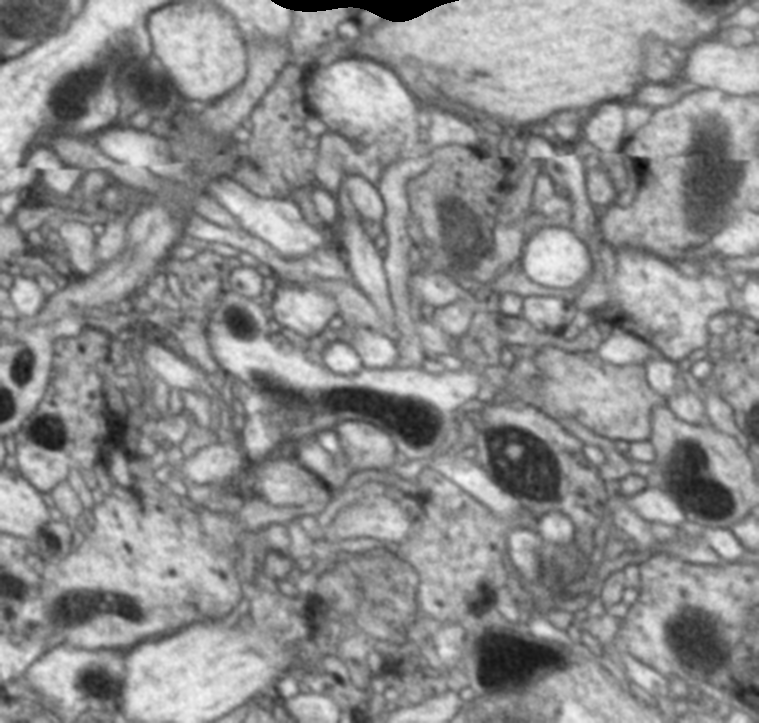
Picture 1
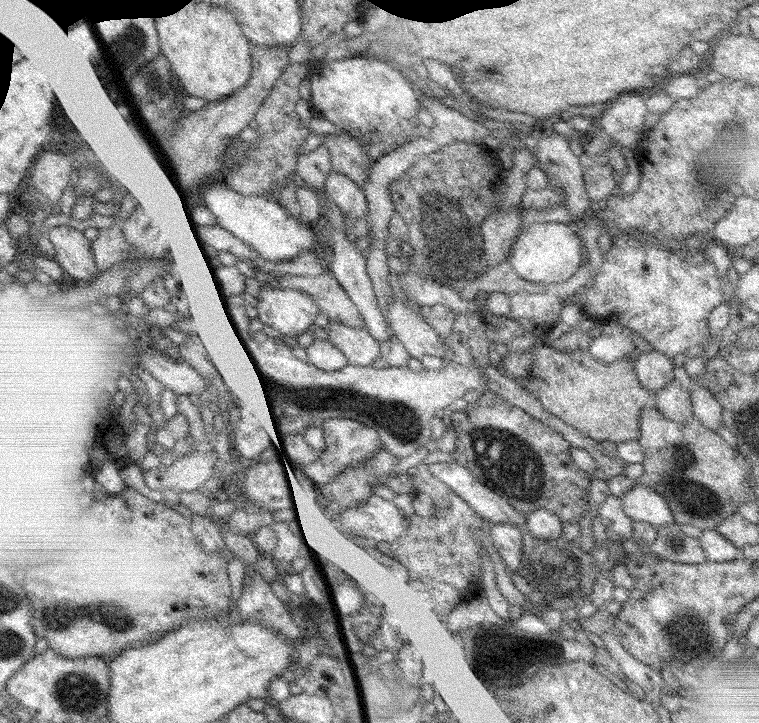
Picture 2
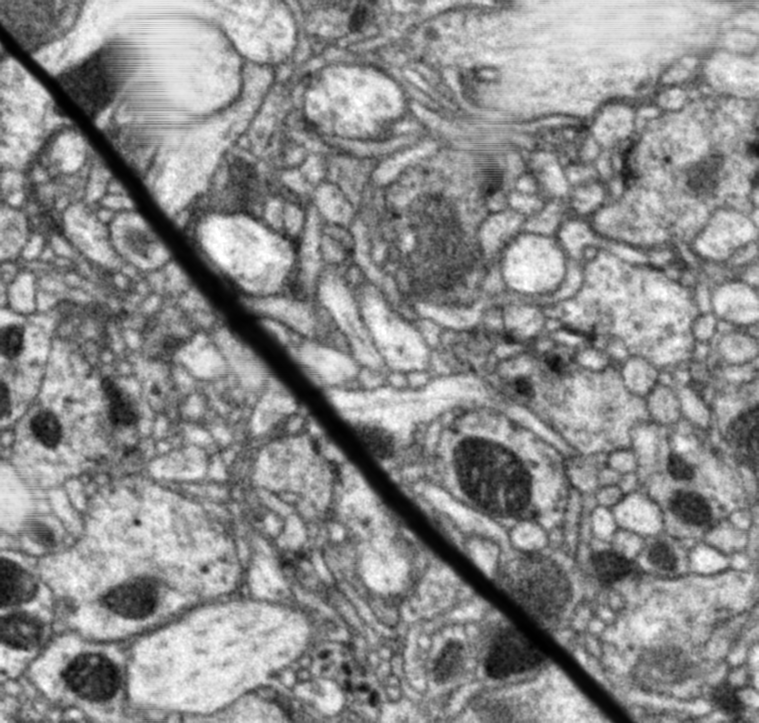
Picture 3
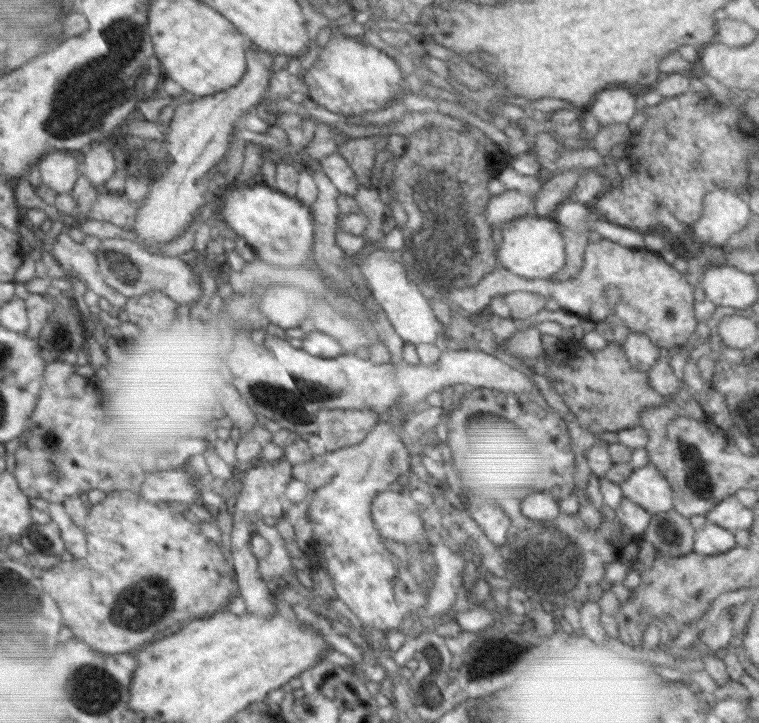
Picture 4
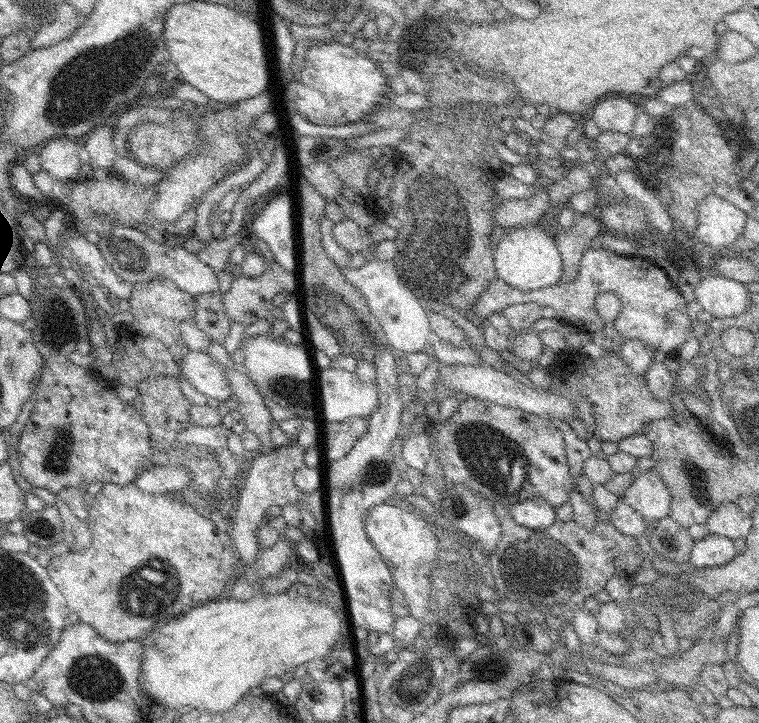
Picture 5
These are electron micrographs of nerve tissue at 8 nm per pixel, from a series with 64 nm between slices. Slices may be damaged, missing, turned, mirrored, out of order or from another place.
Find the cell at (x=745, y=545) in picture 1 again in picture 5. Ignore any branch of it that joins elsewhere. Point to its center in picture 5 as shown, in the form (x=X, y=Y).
(x=727, y=521)

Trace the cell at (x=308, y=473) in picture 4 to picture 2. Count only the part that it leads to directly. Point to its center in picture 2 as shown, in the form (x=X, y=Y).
(x=347, y=442)

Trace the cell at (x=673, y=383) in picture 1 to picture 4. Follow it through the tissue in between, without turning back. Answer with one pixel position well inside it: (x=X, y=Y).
(x=641, y=354)

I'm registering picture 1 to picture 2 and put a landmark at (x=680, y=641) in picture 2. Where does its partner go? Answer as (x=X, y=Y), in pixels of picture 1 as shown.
(x=687, y=645)

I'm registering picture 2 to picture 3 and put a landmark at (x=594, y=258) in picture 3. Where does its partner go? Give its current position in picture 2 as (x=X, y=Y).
(x=609, y=244)

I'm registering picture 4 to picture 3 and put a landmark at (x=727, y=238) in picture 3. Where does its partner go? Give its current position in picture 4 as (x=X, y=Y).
(x=726, y=224)

